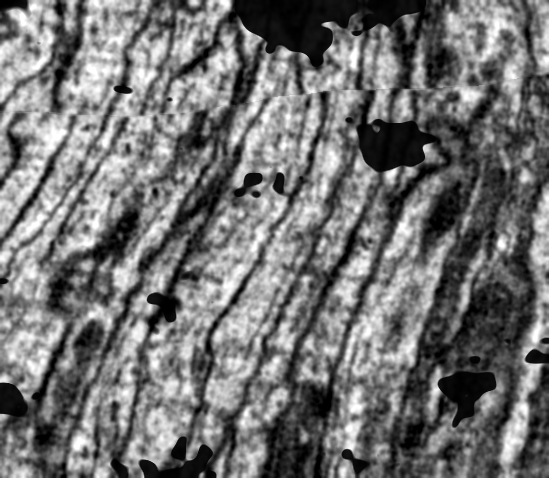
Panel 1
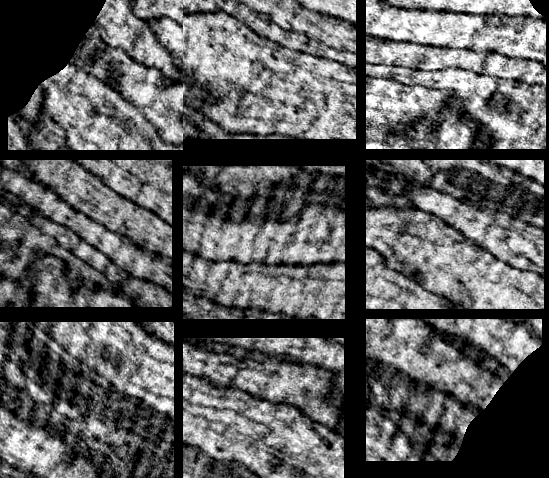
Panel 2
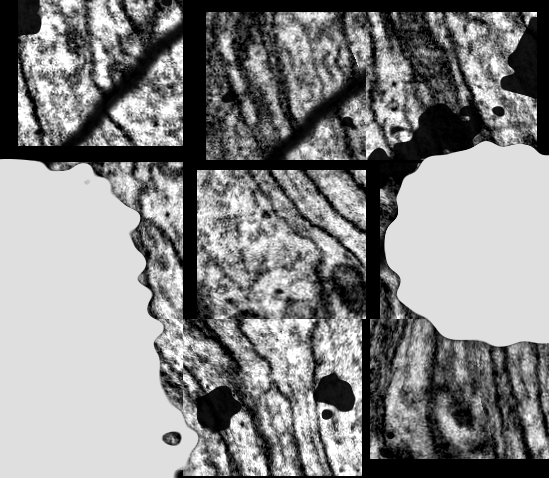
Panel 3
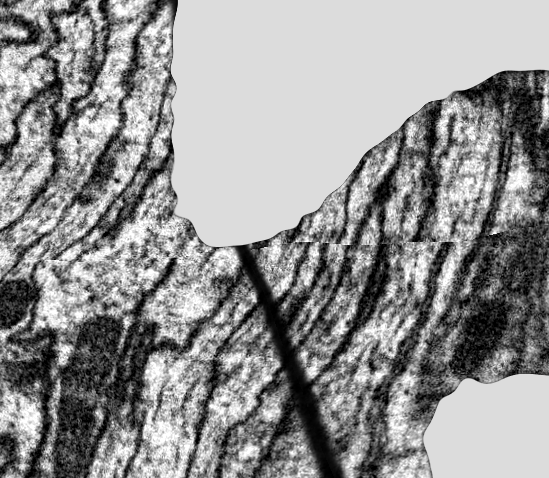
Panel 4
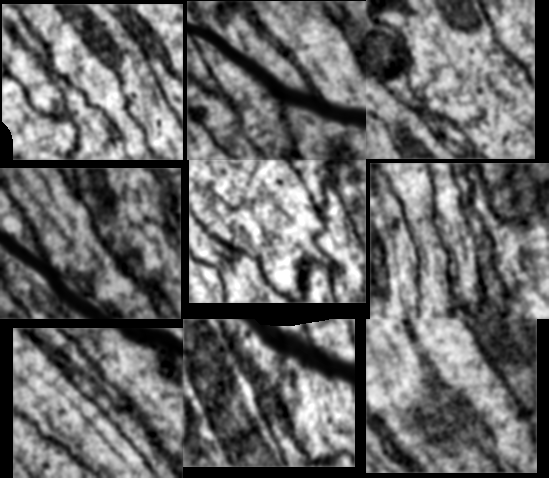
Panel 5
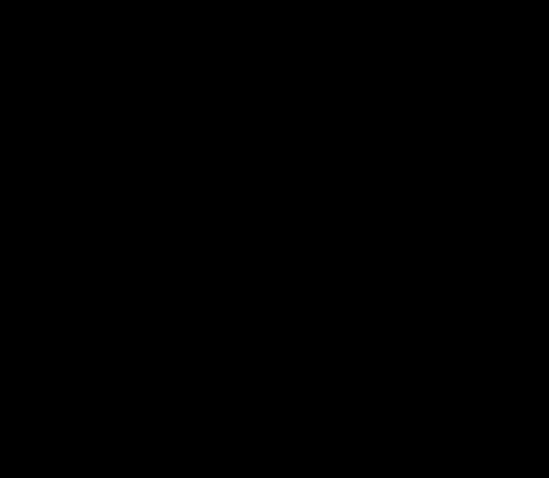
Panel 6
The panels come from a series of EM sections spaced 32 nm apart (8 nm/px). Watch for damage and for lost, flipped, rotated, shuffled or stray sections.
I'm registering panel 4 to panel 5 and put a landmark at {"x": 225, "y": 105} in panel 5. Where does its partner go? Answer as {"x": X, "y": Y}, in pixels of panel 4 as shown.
{"x": 390, "y": 160}

